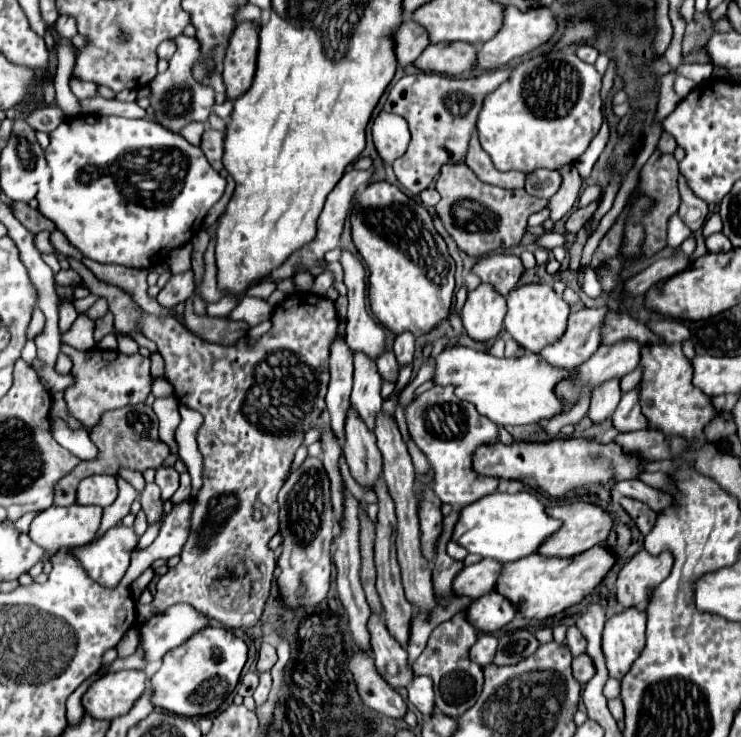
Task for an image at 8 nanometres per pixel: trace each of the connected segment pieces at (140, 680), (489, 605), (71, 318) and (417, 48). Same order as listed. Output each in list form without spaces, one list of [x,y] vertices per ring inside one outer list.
[[[121,670],[97,680],[83,696],[85,712],[93,718],[113,720],[131,710],[149,682],[145,670]]]
[[[489,592],[477,598],[467,608],[467,618],[481,632],[495,632],[509,624],[517,616],[517,606],[513,606],[499,592]]]
[[[59,298],[58,308],[59,330],[61,334],[65,334],[65,332],[71,328],[71,324],[75,322],[75,318],[77,318],[77,310],[75,310],[75,306],[73,306],[73,300],[67,300],[67,298]]]
[[[407,18],[407,22],[397,30],[397,60],[399,65],[405,66],[413,64],[421,52],[429,46],[429,36],[427,30]]]

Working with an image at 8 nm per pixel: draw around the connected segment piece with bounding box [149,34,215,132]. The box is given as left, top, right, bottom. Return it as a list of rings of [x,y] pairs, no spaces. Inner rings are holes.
[[[177,36],[175,38],[177,44],[177,52],[173,54],[173,58],[169,60],[169,68],[167,72],[159,74],[157,78],[151,80],[149,88],[153,90],[153,100],[151,100],[151,108],[155,110],[155,116],[159,118],[161,126],[177,132],[179,128],[183,128],[185,124],[197,120],[197,122],[205,122],[207,116],[211,114],[211,106],[213,106],[213,92],[209,92],[209,88],[201,88],[201,84],[197,84],[191,76],[191,66],[193,60],[197,60],[197,56],[201,56],[197,52],[197,40],[187,38],[187,36]]]

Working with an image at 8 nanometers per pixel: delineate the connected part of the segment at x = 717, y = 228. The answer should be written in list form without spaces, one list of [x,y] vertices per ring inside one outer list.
[[[718,212],[712,213],[702,228],[702,233],[705,238],[709,237],[711,234],[721,232],[723,228],[723,221]]]

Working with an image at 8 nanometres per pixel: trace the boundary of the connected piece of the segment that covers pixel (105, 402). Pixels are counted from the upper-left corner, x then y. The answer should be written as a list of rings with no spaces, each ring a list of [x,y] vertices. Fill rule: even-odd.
[[[61,344],[61,352],[67,354],[73,360],[71,376],[75,382],[65,388],[65,402],[77,420],[81,420],[85,426],[97,426],[101,416],[109,410],[123,408],[123,406],[144,403],[151,392],[151,374],[149,366],[151,360],[145,360],[139,352],[137,354],[121,354],[119,350],[77,350],[69,344]]]

